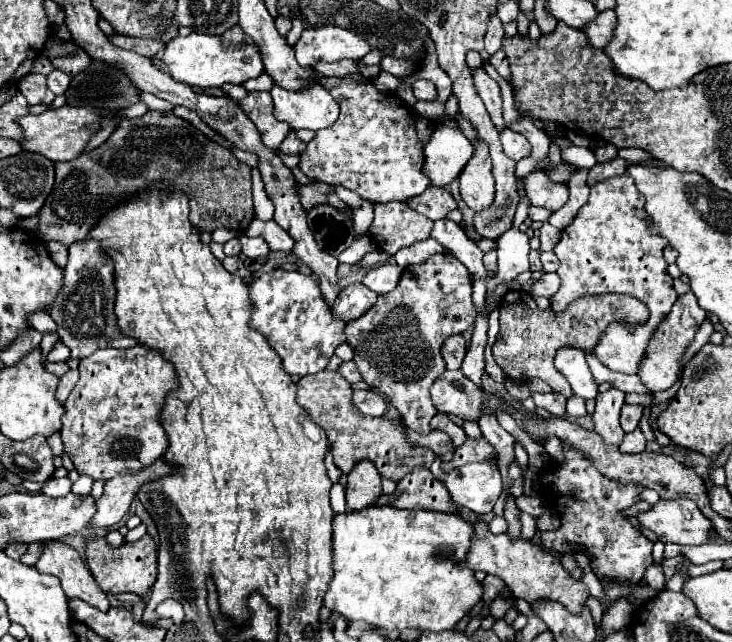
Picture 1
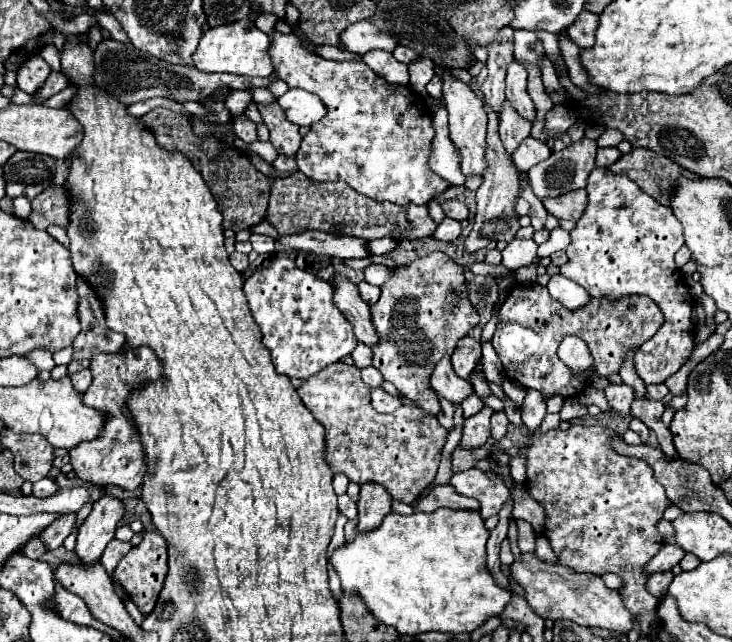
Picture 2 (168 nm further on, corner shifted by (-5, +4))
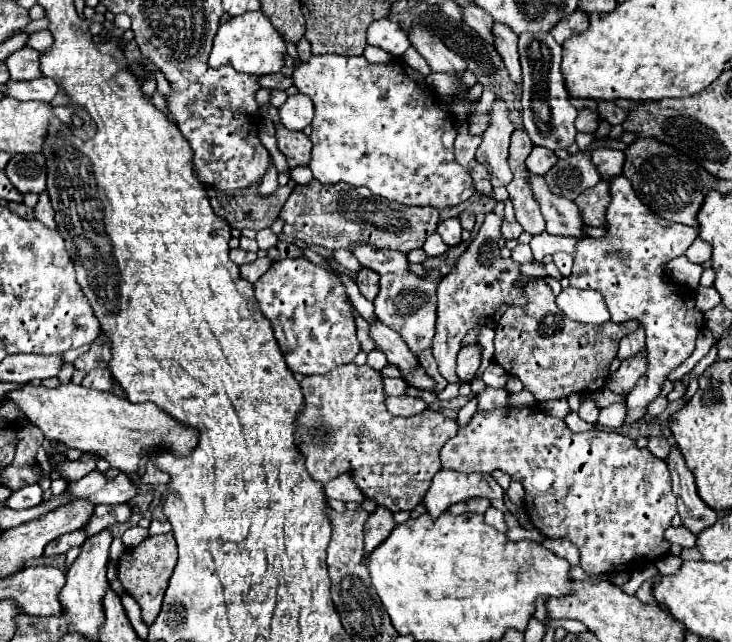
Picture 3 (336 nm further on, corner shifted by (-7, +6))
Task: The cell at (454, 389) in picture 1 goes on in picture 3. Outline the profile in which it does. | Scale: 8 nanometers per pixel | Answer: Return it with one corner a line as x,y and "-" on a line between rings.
493,211
487,213
477,237
469,243
467,251
459,257
455,269
441,279
437,287
437,333
433,337
433,357
439,365
439,373
449,383
459,383
455,373
455,357
461,349
461,341
469,329
483,323
495,327
499,317
507,311
509,305
525,305
521,289
515,289
513,283
521,275
519,265
511,259
501,259
499,239
501,239
503,219

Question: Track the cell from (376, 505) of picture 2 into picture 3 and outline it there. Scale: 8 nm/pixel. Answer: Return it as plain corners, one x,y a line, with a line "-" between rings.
377,505
377,509
369,515
369,521
365,523
365,553
371,553
385,537
393,531
395,521
393,513
387,511
383,505

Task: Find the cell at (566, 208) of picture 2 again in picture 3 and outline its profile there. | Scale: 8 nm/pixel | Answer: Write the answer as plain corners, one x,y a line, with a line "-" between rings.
599,181
595,187
585,189
585,193
575,199
575,203
587,225
601,227
605,223
605,207
609,203
609,185

